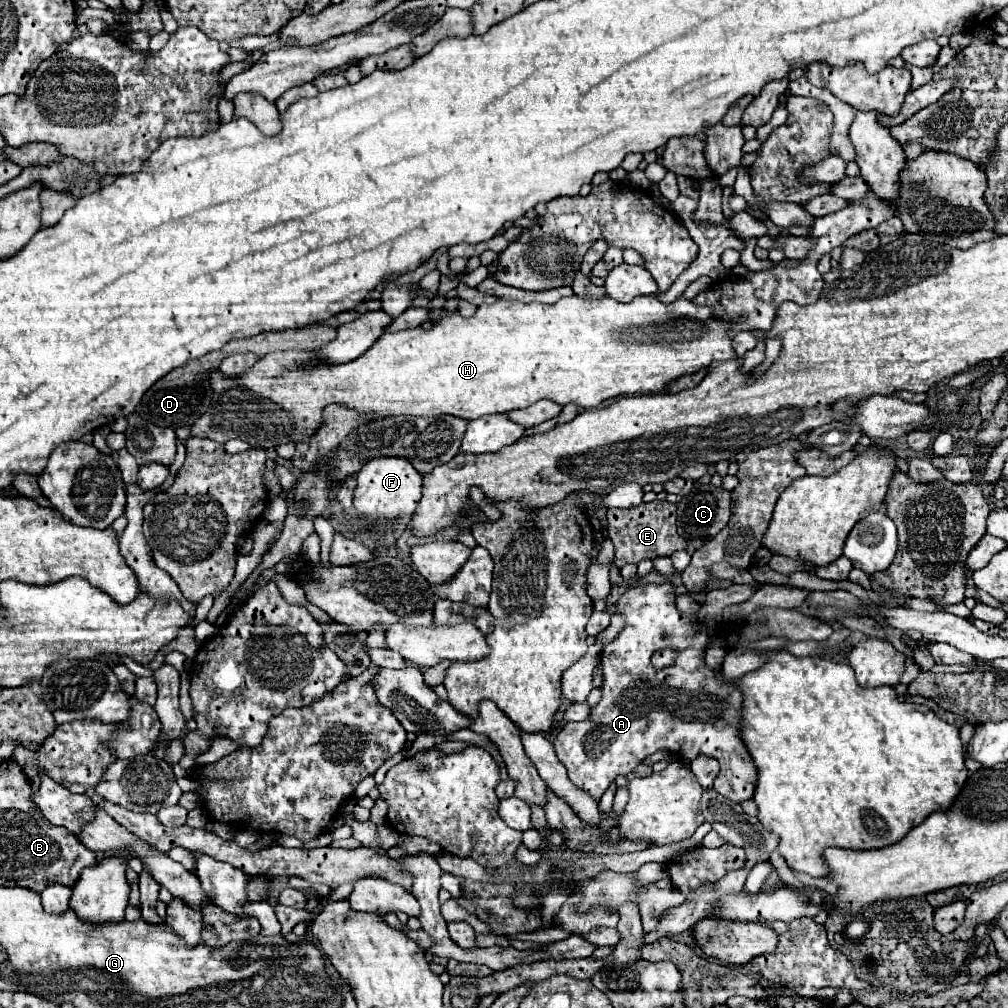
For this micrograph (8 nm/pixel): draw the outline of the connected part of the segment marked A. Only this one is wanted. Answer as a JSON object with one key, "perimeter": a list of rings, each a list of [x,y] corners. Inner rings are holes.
{"perimeter":[[[669,582],[661,586],[637,584],[629,588],[619,596],[615,614],[623,614],[625,626],[617,634],[617,638],[603,648],[601,702],[591,710],[591,718],[583,722],[567,722],[553,740],[557,758],[569,772],[569,780],[577,788],[585,790],[593,800],[599,800],[617,776],[627,776],[649,754],[667,750],[687,762],[693,762],[697,756],[717,758],[721,770],[715,778],[715,790],[733,802],[751,798],[755,788],[755,766],[739,738],[739,712],[743,696],[739,690],[735,690],[735,682],[723,684],[721,676],[713,674],[713,670],[705,666],[703,652],[709,646],[705,628],[699,622],[691,622],[687,616],[679,614],[679,610],[675,608],[673,586]],[[667,646],[679,652],[677,662],[669,668],[653,670],[651,654]]]}

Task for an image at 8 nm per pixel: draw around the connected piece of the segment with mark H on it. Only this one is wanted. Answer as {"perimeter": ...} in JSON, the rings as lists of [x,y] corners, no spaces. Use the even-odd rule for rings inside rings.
{"perimeter":[[[651,294],[651,296],[639,296],[633,298],[631,302],[623,304],[623,302],[615,302],[611,296],[603,296],[603,298],[579,298],[579,296],[571,296],[571,298],[563,298],[555,304],[541,304],[541,302],[531,302],[531,304],[523,304],[523,302],[493,302],[493,304],[481,304],[477,308],[477,312],[471,318],[463,318],[457,312],[455,314],[443,314],[439,320],[433,322],[431,330],[421,330],[421,328],[413,328],[413,330],[399,330],[399,332],[385,332],[363,356],[359,356],[357,360],[351,360],[347,364],[335,364],[335,366],[327,366],[327,364],[315,364],[315,358],[311,352],[305,350],[287,350],[287,352],[271,352],[267,356],[263,356],[261,360],[255,362],[255,366],[251,370],[247,370],[241,376],[235,378],[227,378],[221,376],[219,372],[211,374],[211,388],[213,388],[213,400],[211,406],[207,408],[207,412],[193,424],[193,432],[191,436],[201,436],[201,438],[211,438],[215,442],[225,444],[231,438],[241,438],[247,444],[251,444],[253,448],[275,448],[281,442],[293,440],[293,442],[301,442],[307,440],[311,434],[315,434],[315,430],[321,424],[321,412],[327,404],[345,404],[349,408],[355,408],[359,412],[365,414],[379,414],[379,416],[399,416],[399,414],[411,414],[411,416],[441,416],[441,414],[453,414],[457,418],[463,420],[475,420],[481,418],[485,414],[497,414],[497,412],[507,412],[507,410],[515,410],[515,408],[527,408],[529,404],[535,404],[539,400],[551,400],[559,406],[565,404],[577,404],[581,408],[597,408],[603,400],[615,398],[615,396],[633,396],[633,394],[653,394],[653,392],[665,392],[669,384],[673,384],[677,378],[685,376],[685,374],[693,374],[699,372],[701,368],[709,368],[713,362],[723,362],[723,360],[739,360],[739,356],[735,354],[731,342],[731,334],[735,334],[735,330],[731,328],[729,320],[717,318],[713,314],[711,308],[707,306],[699,306],[693,300],[687,300],[685,296],[675,298],[675,302],[659,302],[659,294]],[[269,400],[273,402],[273,406],[283,408],[285,412],[277,412],[269,410]]]}

